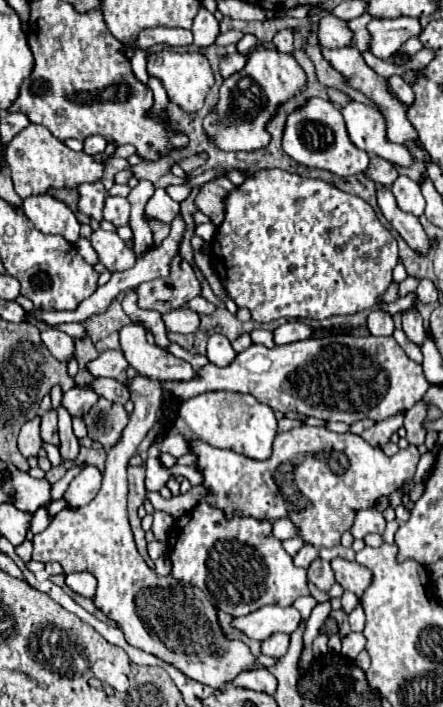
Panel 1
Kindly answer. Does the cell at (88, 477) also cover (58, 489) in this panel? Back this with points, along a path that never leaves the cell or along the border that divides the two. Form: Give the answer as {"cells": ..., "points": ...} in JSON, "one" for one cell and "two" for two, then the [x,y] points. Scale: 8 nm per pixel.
{"cells":"two","points":[[63,497],[63,494],[67,491],[69,484],[73,481],[73,478],[75,478],[75,476],[79,475],[79,472],[84,468],[84,465]]}

